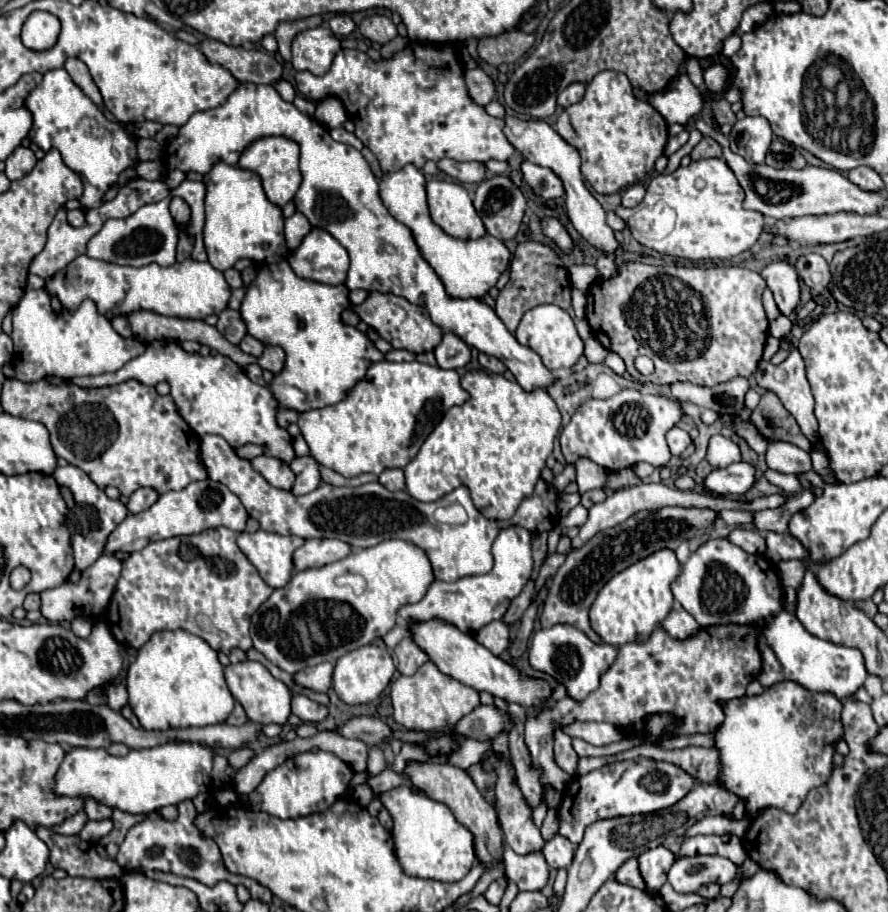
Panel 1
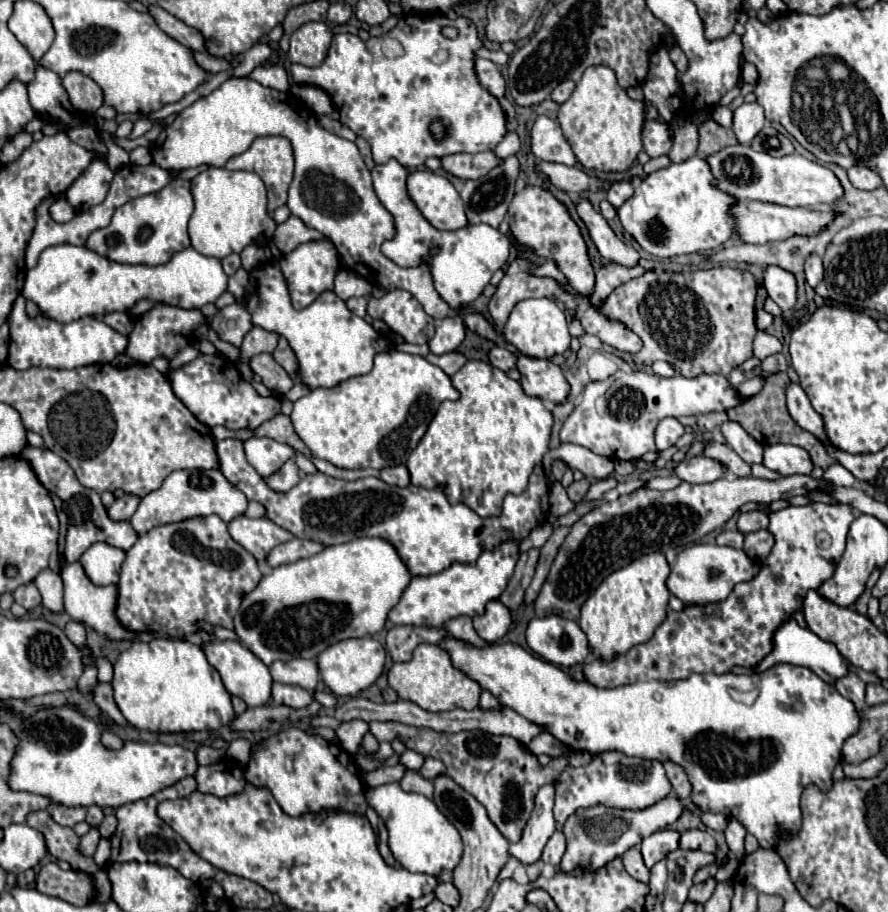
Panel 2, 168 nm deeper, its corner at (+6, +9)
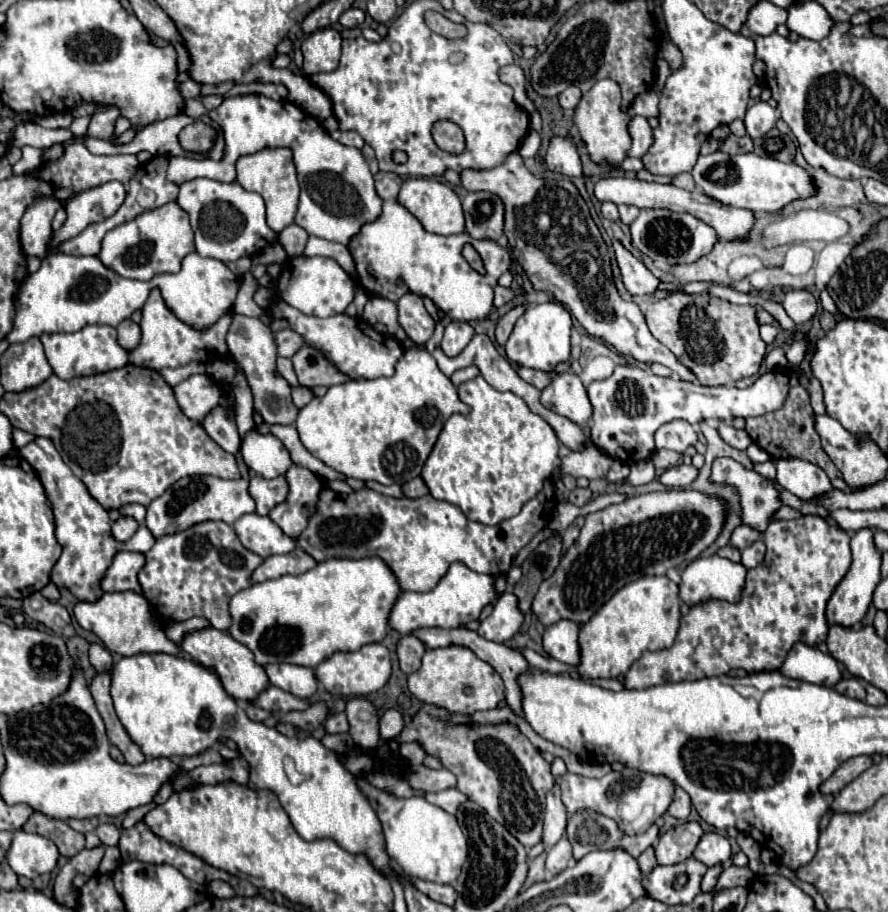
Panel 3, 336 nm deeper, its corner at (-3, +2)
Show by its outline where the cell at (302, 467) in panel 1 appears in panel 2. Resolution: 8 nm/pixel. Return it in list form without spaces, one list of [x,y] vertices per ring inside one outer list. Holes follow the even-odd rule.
[[[294,459],[286,461],[280,471],[276,471],[274,475],[270,475],[266,479],[266,483],[274,491],[288,491],[288,489],[292,489],[292,485],[296,485],[296,481],[300,481],[300,467],[296,465]]]

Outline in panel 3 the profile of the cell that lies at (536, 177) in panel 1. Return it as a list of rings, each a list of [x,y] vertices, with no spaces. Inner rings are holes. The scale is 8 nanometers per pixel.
[[[603,178],[595,184],[595,196],[605,202],[615,202],[619,204],[633,204],[637,208],[665,208],[671,212],[681,212],[681,214],[691,214],[697,216],[699,220],[703,220],[705,224],[709,224],[711,228],[715,228],[715,232],[719,234],[721,240],[731,240],[731,238],[747,238],[753,224],[755,224],[755,216],[751,210],[745,208],[731,208],[725,206],[713,198],[709,198],[705,192],[701,192],[701,188],[695,188],[691,192],[681,190],[673,184],[655,184],[655,182],[641,182],[637,178]]]

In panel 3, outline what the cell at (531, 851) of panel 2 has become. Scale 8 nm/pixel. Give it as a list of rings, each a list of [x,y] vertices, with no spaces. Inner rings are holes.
[[[557,784],[547,792],[547,802],[543,807],[543,842],[547,848],[563,838],[567,826],[567,812],[561,802],[561,790]]]

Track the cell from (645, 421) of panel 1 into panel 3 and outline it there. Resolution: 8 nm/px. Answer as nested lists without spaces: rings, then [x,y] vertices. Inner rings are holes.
[[[617,366],[615,372],[605,378],[597,380],[587,388],[587,394],[593,404],[593,418],[591,418],[591,442],[599,446],[601,450],[607,450],[615,460],[631,464],[637,460],[645,460],[653,454],[655,442],[653,434],[661,424],[667,424],[671,420],[687,420],[691,424],[701,422],[705,418],[719,418],[719,420],[733,420],[737,416],[749,418],[749,416],[763,416],[767,412],[779,410],[785,402],[785,396],[789,392],[789,374],[783,370],[771,372],[767,370],[761,374],[749,388],[735,388],[735,386],[701,386],[685,380],[673,380],[673,378],[661,378],[655,376],[651,370],[643,368],[631,368],[631,366]]]

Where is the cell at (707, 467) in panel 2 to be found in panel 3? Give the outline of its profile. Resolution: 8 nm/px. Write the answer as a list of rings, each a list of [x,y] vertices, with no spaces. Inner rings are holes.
[[[677,464],[677,466],[667,468],[655,480],[661,482],[661,484],[665,484],[665,486],[669,486],[669,488],[687,488],[695,478],[697,478],[697,468],[695,466]]]

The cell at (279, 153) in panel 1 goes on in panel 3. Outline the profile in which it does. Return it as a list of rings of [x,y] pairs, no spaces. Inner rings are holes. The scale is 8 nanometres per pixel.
[[[265,148],[257,154],[243,156],[237,160],[237,182],[251,192],[259,192],[265,200],[267,208],[267,224],[273,228],[277,234],[293,224],[295,212],[297,212],[297,200],[299,200],[299,184],[295,176],[295,166],[293,166],[293,154],[289,148]]]

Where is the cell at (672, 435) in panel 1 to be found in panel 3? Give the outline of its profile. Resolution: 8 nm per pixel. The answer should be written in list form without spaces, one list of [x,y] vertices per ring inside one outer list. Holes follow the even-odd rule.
[[[673,420],[663,424],[655,432],[655,448],[667,448],[675,452],[685,452],[689,446],[697,442],[697,432],[687,420]]]

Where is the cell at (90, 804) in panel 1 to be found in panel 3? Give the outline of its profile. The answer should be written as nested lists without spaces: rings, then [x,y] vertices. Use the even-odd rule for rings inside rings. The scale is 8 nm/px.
[[[99,824],[95,832],[97,832],[103,846],[117,846],[119,844],[119,830],[113,824]]]

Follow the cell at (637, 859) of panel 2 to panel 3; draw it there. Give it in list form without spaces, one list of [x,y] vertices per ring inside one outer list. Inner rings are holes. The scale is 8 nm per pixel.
[[[647,848],[639,858],[637,858],[637,862],[639,862],[639,868],[641,868],[641,872],[643,874],[649,874],[655,866],[657,866],[657,860],[655,860],[655,850],[653,848]]]

